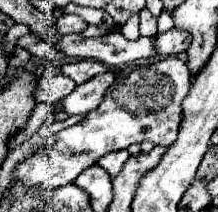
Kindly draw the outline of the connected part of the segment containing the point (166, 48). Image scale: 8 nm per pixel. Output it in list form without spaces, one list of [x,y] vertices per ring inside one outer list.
[[[172,28],[164,34],[158,34],[158,38],[156,38],[156,48],[164,56],[186,52],[188,46],[190,46],[190,34],[182,32],[182,30],[176,30],[176,28]]]

